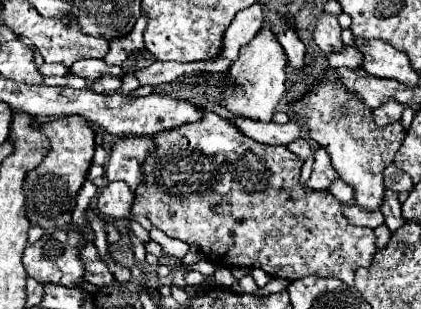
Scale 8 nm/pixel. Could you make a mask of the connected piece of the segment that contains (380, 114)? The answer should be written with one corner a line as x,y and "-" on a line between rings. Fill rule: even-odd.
391,98
373,110
373,120
375,124
389,124
393,120
399,120
403,110
405,110
405,104
399,104
397,100

